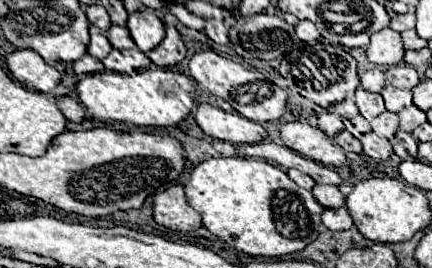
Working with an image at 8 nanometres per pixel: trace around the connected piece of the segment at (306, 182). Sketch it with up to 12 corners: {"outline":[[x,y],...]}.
{"outline":[[289,169],[287,175],[299,187],[313,189],[315,181],[309,175],[299,173],[297,169]]}

